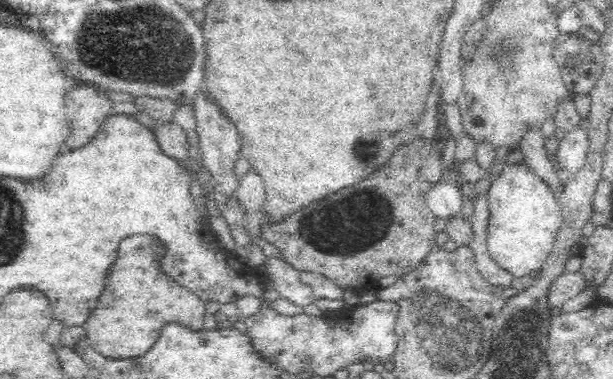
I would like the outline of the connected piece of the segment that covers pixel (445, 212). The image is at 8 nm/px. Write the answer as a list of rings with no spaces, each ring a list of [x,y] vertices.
[[[442,180],[426,196],[427,208],[448,223],[451,219],[463,218],[463,197],[460,185],[454,181]]]

